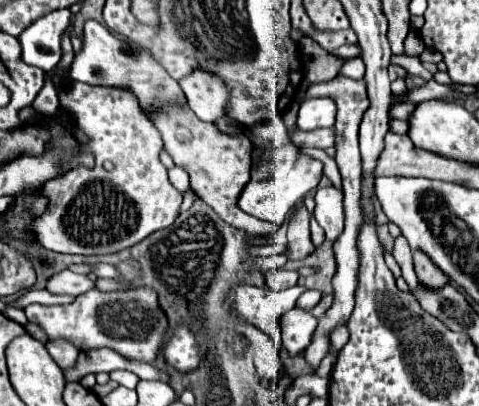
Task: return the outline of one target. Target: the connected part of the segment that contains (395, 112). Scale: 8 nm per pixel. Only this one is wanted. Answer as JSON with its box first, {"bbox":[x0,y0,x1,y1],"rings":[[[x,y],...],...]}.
{"bbox":[389,104,415,120],"rings":[[[393,104],[391,108],[389,108],[389,116],[391,118],[399,118],[399,120],[407,120],[407,114],[413,110],[415,106],[411,106],[411,104]]]}

